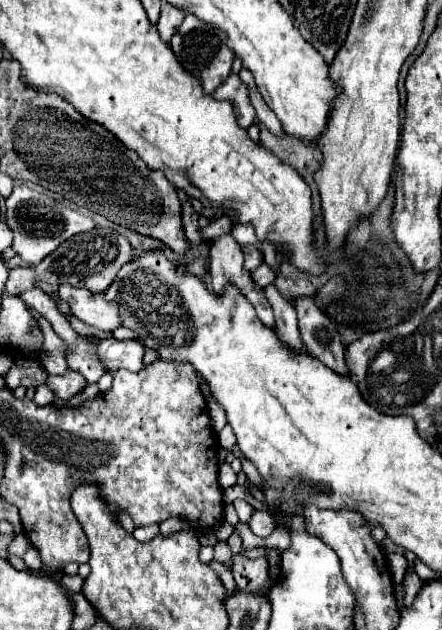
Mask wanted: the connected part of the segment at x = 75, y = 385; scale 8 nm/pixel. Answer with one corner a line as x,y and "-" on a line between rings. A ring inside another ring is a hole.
68,370
66,374
58,376
58,374
48,374
46,378
46,386
62,400
70,400
74,396
78,396
84,388
86,388
86,380
80,372
74,372
74,370

